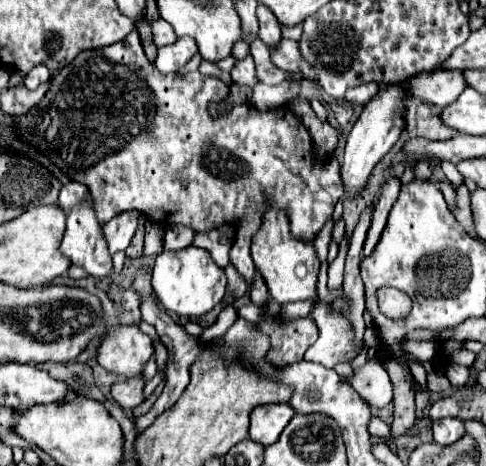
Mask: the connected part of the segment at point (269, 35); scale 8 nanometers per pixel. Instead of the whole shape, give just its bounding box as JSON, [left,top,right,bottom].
[257,5,281,49]

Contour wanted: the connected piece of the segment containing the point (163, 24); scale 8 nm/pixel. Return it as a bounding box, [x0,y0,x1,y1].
[153,19,177,47]

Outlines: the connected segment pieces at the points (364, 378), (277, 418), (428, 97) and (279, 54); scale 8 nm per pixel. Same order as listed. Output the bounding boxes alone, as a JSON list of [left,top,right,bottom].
[[349,361,393,407],[249,403,295,447],[403,69,467,107],[271,39,317,81]]

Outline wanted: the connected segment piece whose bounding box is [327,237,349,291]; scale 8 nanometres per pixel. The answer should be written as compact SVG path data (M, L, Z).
M345 237L345 239L343 239L343 243L341 243L341 247L339 247L339 255L337 255L337 259L329 265L329 283L327 283L329 291L339 289L339 287L341 287L341 283L343 283L343 265L345 265L347 245L349 245L349 241L347 241L347 237Z

